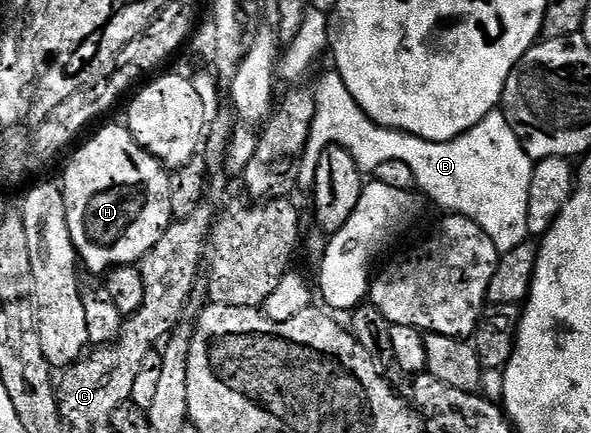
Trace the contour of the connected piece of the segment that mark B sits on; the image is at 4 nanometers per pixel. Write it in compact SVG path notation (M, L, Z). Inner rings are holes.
M329 70L318 80L318 85L313 85L312 91L314 94L314 117L312 118L312 130L308 134L308 146L304 150L304 158L300 166L300 174L298 175L298 188L310 190L314 187L314 179L316 178L316 166L320 162L320 154L324 154L324 150L328 150L334 144L340 146L344 150L348 150L348 154L352 154L352 158L356 158L356 166L364 174L373 174L376 166L380 166L384 162L408 162L408 167L414 175L414 183L417 191L421 193L427 201L431 200L434 204L439 204L440 207L446 208L447 213L456 216L467 216L472 222L476 222L476 226L480 226L484 230L484 234L488 234L488 238L492 238L492 242L496 242L499 253L507 252L508 250L516 250L516 246L520 246L530 236L528 230L528 190L532 186L532 174L534 173L535 161L531 160L530 155L524 150L524 146L516 138L516 134L512 130L512 126L506 121L506 116L500 110L489 112L485 118L476 126L472 126L472 130L468 130L464 134L460 134L454 140L448 142L432 142L425 140L419 136L413 136L408 132L401 132L395 128L385 128L378 124L374 119L366 114L364 110L356 102L356 98L352 98L352 94L348 94L348 86L344 86L344 78L340 78L340 74L336 70Z

